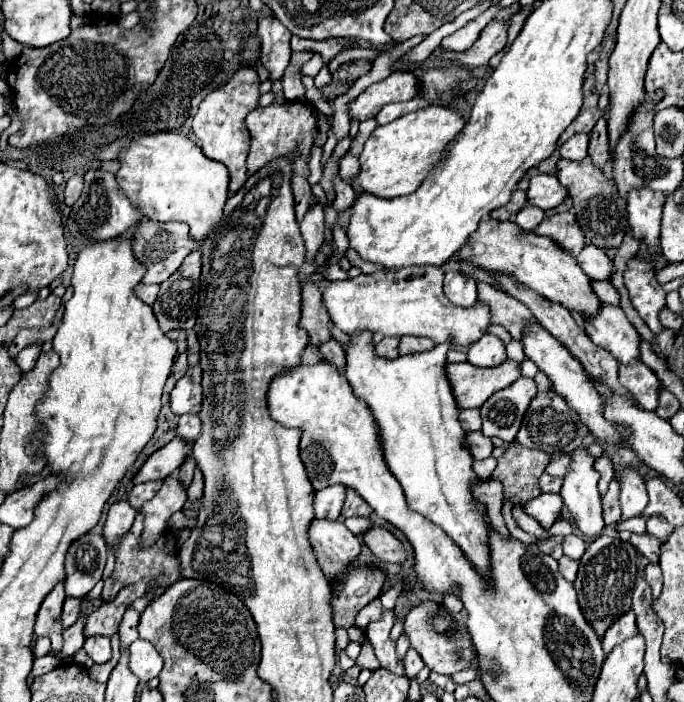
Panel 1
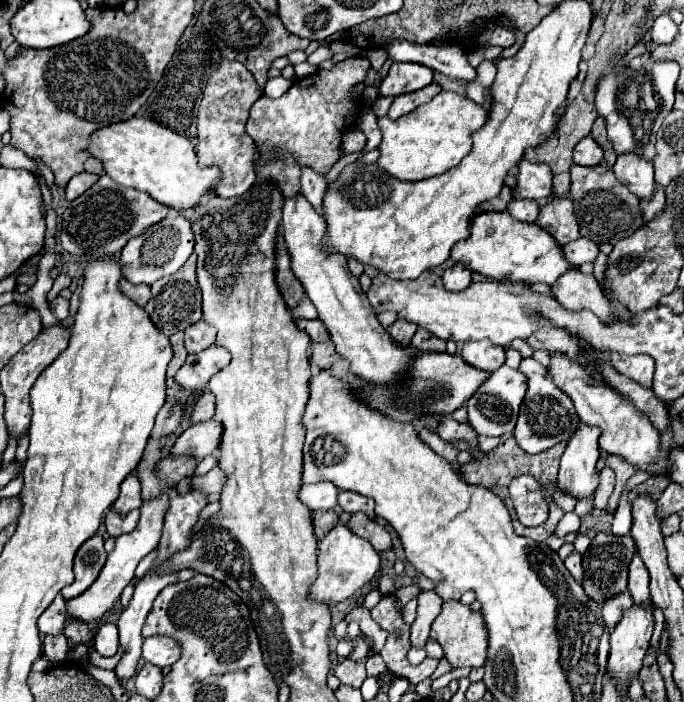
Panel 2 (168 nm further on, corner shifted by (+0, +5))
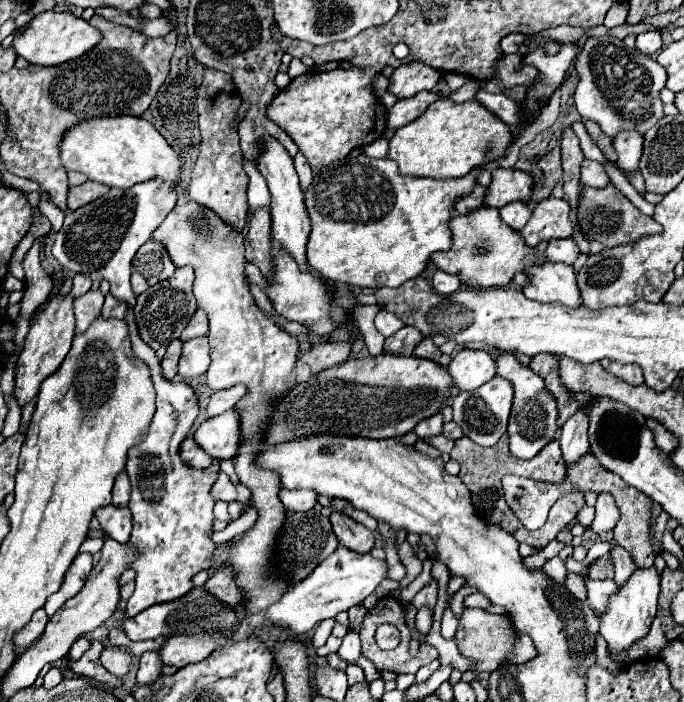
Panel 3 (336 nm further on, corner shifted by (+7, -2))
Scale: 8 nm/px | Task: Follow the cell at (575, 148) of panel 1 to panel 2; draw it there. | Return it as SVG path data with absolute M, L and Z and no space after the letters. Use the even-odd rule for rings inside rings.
M584 137L584 141L580 141L580 145L576 145L576 149L574 149L574 163L582 165L582 167L600 165L602 157L604 157L604 151L592 137Z

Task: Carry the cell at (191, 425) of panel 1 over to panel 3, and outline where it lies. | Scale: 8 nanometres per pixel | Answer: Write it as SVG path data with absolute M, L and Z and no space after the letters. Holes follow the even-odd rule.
M237 384L233 388L227 388L227 390L219 390L219 392L213 392L213 396L209 398L207 402L207 418L213 418L213 416L219 416L227 410L231 410L235 406L235 402L247 392L247 388L243 384Z

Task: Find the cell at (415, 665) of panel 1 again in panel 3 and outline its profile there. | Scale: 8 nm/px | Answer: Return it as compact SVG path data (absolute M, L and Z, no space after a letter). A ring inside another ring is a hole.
M431 580L411 602L415 608L429 608L435 610L437 604L437 580Z

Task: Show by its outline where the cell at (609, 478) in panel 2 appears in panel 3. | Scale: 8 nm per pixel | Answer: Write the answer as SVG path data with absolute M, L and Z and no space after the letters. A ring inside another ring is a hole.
M601 492L597 496L597 504L595 504L595 520L591 524L591 528L597 532L597 534L605 534L605 532L611 532L619 520L619 510L615 506L615 500L613 496L609 496L609 492Z

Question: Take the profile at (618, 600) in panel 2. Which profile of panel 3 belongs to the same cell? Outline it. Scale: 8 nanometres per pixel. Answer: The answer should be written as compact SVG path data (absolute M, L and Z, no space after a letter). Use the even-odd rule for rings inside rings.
M585 578L585 584L589 590L589 598L587 598L589 606L595 612L605 614L605 608L609 604L609 598L617 590L617 584L613 580L587 580L587 578Z

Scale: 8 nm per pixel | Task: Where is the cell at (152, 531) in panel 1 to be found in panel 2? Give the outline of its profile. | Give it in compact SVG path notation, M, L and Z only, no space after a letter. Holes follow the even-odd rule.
M144 501L140 511L142 511L142 517L138 521L138 527L128 535L116 537L114 551L108 555L106 565L100 571L100 577L92 583L92 589L86 589L80 597L66 601L66 621L76 619L76 621L92 623L92 621L102 619L104 613L114 609L114 605L120 599L124 587L134 579L134 569L140 563L140 559L156 549L156 545L160 541L160 533L162 533L160 525L164 525L164 521L162 521L164 519L164 501Z

